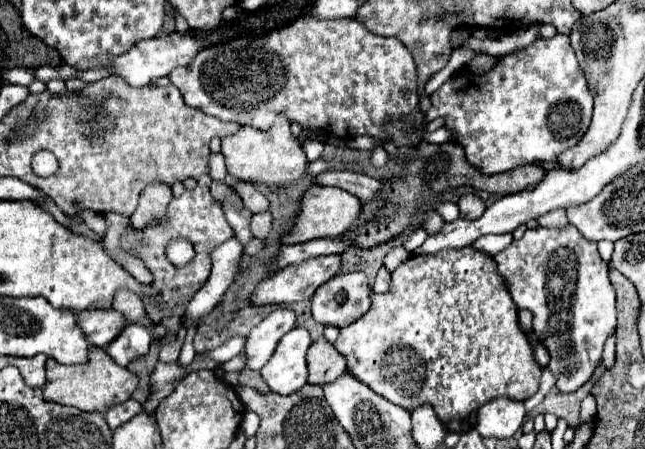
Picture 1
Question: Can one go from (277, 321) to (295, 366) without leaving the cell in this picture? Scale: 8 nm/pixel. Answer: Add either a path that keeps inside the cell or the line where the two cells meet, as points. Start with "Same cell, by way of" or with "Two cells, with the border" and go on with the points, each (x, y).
Two cells, with the border (260, 371), (261, 367), (273, 356), (281, 337), (289, 333), (296, 326)

